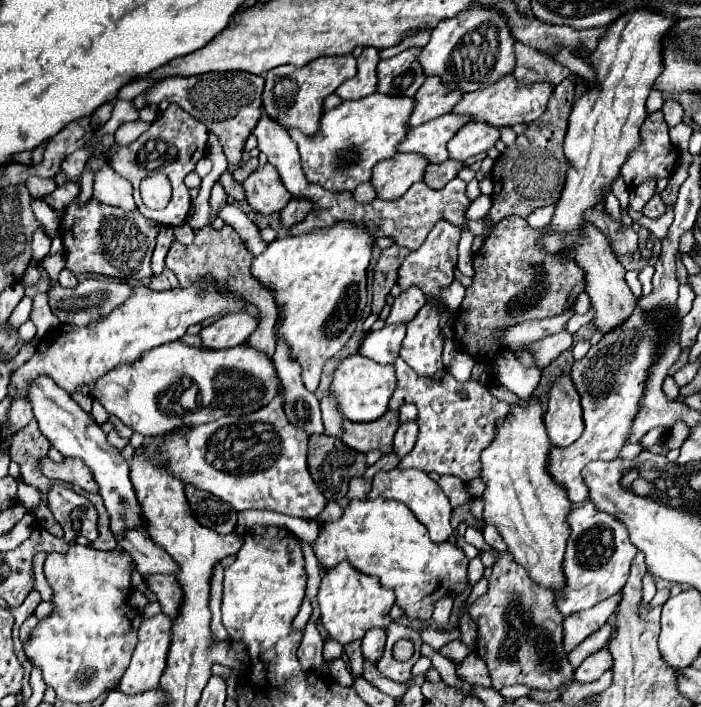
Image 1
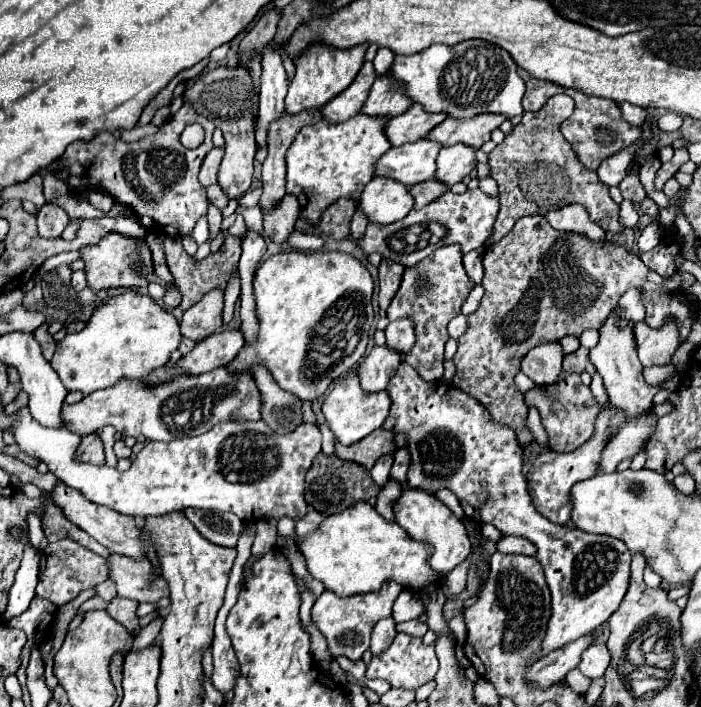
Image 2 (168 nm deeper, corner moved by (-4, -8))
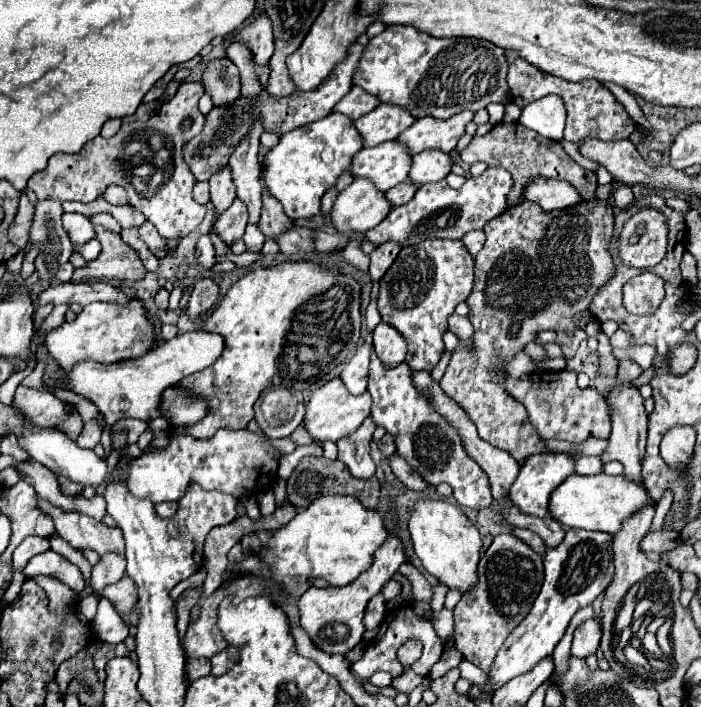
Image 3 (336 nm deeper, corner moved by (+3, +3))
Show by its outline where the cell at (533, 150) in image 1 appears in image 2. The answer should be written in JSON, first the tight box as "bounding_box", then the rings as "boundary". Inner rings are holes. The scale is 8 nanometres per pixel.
{"bounding_box":[483,94,625,248],"boundary":[[[565,94],[551,96],[539,112],[525,112],[521,124],[489,154],[491,178],[499,184],[499,214],[493,224],[491,236],[485,240],[483,248],[499,242],[511,226],[523,216],[545,216],[551,210],[563,208],[567,204],[581,204],[587,208],[589,218],[599,224],[605,232],[619,234],[625,226],[619,220],[619,204],[609,196],[609,186],[605,186],[595,170],[585,168],[571,144],[563,138],[559,126],[573,112],[573,100]],[[533,162],[541,162],[541,172],[527,172],[525,168]]]}

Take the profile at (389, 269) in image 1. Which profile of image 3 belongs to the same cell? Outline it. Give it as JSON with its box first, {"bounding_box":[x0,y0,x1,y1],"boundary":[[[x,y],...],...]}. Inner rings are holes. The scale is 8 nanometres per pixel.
{"bounding_box":[370,241,402,281],"boundary":[[[388,241],[384,245],[378,245],[370,253],[370,277],[372,277],[372,281],[380,281],[380,277],[388,271],[388,267],[392,265],[392,261],[400,253],[400,249],[402,249],[400,243]]]}

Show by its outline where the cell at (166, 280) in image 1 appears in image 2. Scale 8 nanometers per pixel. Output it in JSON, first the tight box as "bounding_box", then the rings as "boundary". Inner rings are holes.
{"bounding_box":[163,285,181,308],"boundary":[[[172,285],[171,288],[165,292],[163,302],[165,302],[167,308],[175,308],[175,306],[179,306],[179,302],[181,302],[181,292],[177,290],[177,286]]]}

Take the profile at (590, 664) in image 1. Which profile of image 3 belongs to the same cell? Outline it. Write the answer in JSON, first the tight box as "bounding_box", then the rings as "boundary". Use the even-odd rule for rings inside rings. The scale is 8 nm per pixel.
{"bounding_box":[572,619,600,657],"boundary":[[[596,619],[584,621],[576,631],[572,639],[572,655],[574,657],[588,657],[596,653],[600,645],[600,623]]]}

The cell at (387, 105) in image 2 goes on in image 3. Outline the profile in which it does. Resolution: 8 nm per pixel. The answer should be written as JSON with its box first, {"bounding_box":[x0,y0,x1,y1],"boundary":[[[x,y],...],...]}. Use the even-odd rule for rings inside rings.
{"bounding_box":[332,87,378,121],"boundary":[[[352,87],[350,93],[348,93],[346,97],[342,97],[342,99],[334,105],[332,111],[342,113],[342,115],[346,115],[348,119],[356,121],[356,119],[360,119],[362,115],[370,113],[376,105],[378,105],[376,97],[368,97],[368,93],[364,93],[364,89]]]}

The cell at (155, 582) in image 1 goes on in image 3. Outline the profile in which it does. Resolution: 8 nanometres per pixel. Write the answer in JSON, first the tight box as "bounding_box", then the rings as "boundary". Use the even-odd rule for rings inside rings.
{"bounding_box":[38,499,124,555],"boundary":[[[38,499],[38,507],[54,519],[56,533],[76,549],[94,549],[98,555],[116,551],[124,553],[124,539],[120,529],[106,527],[88,515],[76,511],[62,511],[46,499]]]}

